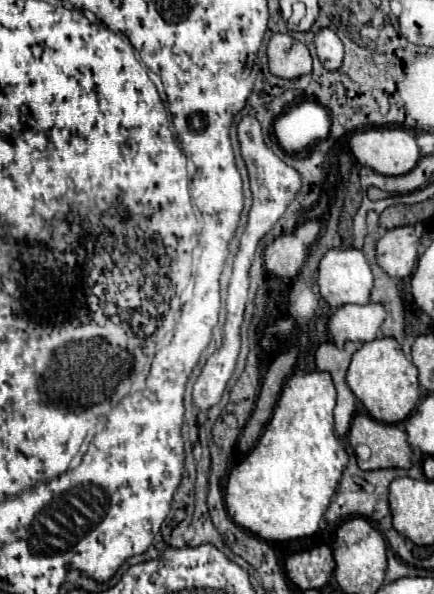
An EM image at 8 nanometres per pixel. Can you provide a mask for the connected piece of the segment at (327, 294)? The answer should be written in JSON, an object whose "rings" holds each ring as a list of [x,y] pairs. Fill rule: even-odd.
{"rings":[[[350,246],[350,248],[338,248],[328,250],[318,266],[318,286],[322,298],[332,306],[338,308],[342,304],[366,304],[370,300],[372,290],[372,270],[366,262],[366,256],[362,250]]]}

